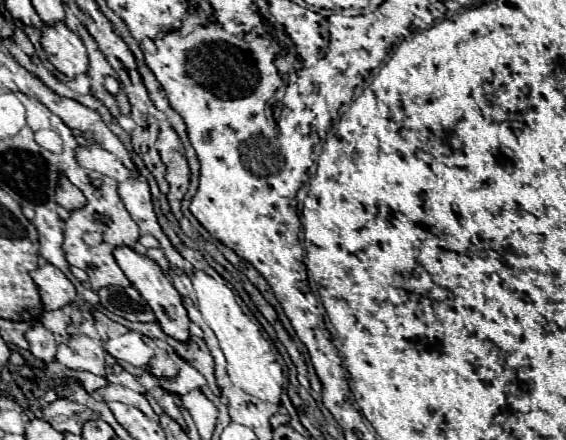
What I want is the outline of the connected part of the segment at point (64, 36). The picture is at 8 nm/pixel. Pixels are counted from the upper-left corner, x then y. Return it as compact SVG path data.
M65 24L49 26L41 36L41 46L47 52L49 62L67 78L87 74L89 58L81 38Z

